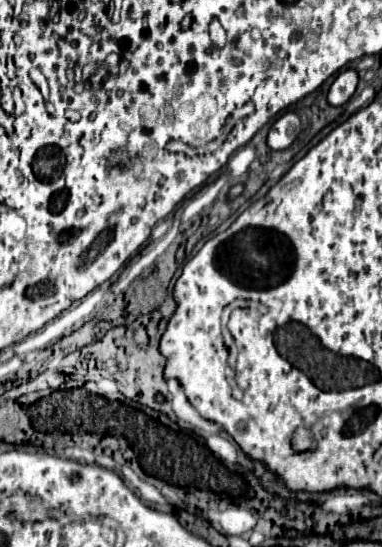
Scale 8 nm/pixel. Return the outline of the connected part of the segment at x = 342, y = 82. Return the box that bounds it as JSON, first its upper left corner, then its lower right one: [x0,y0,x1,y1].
[329,69,357,105]

